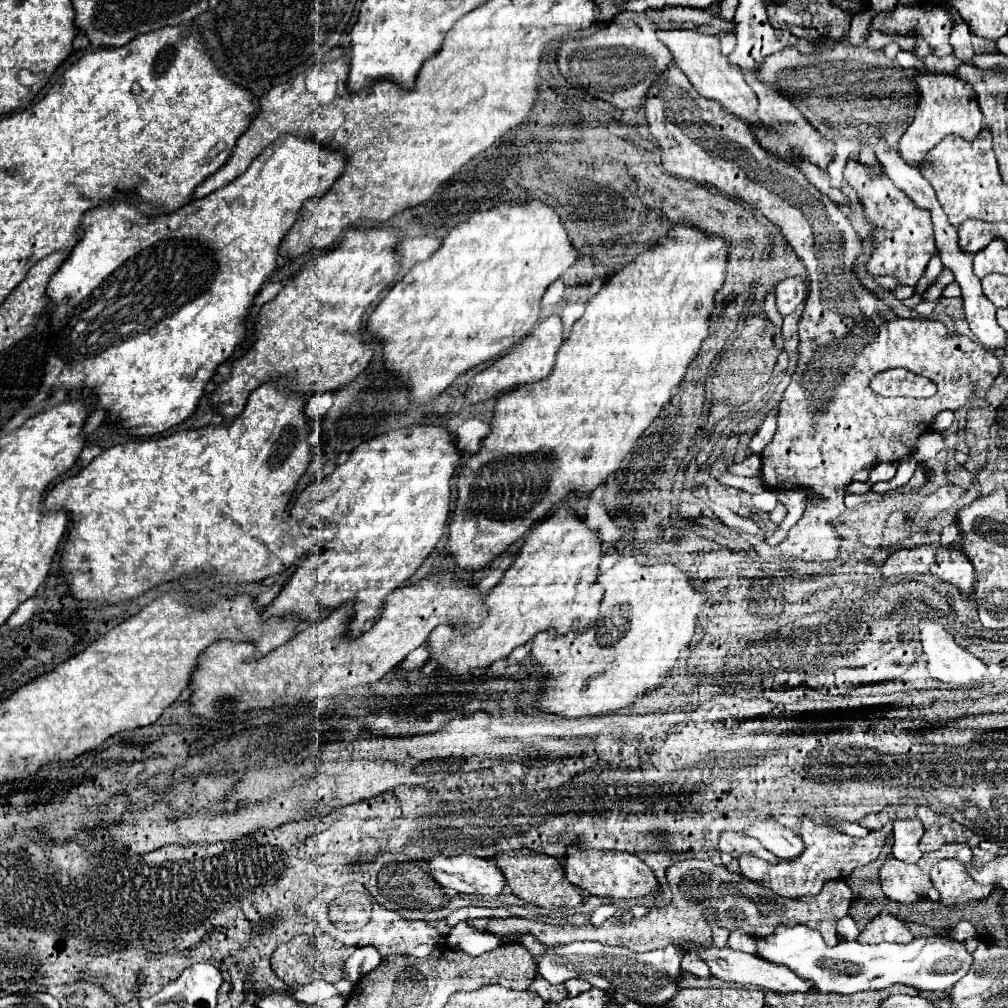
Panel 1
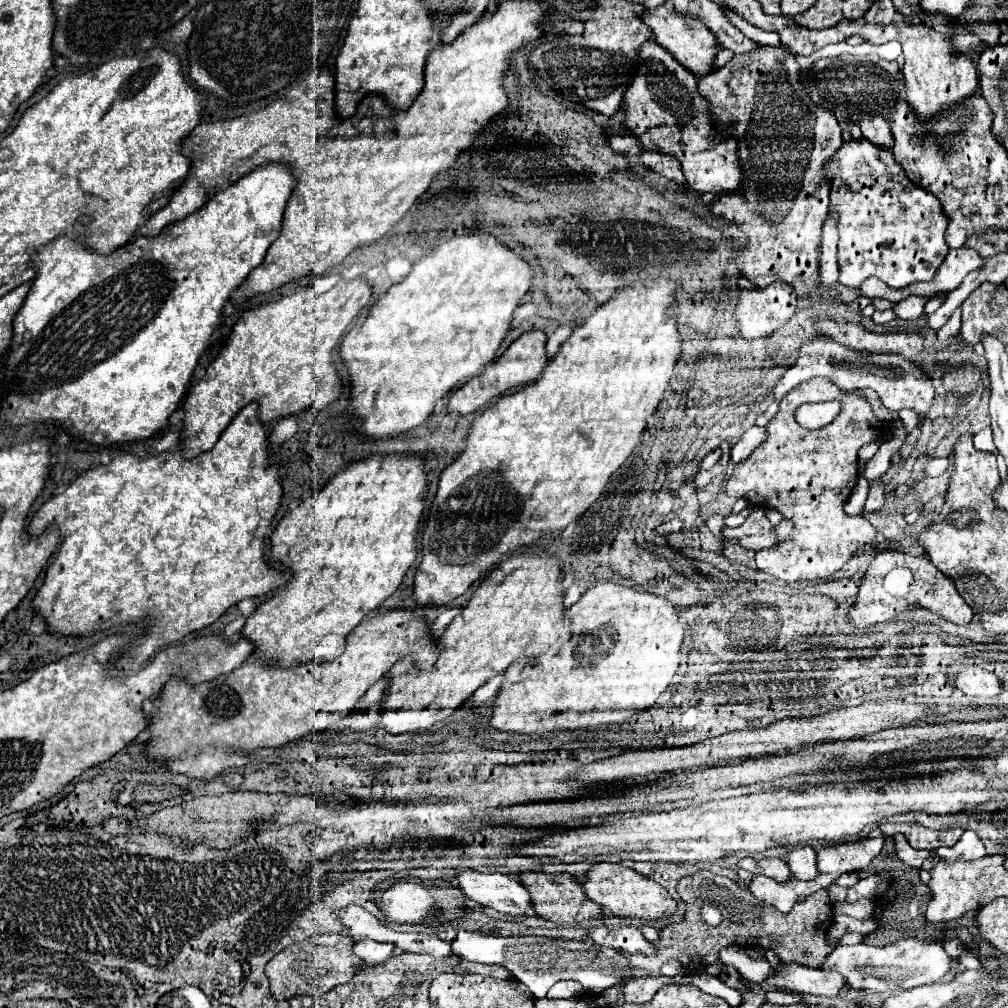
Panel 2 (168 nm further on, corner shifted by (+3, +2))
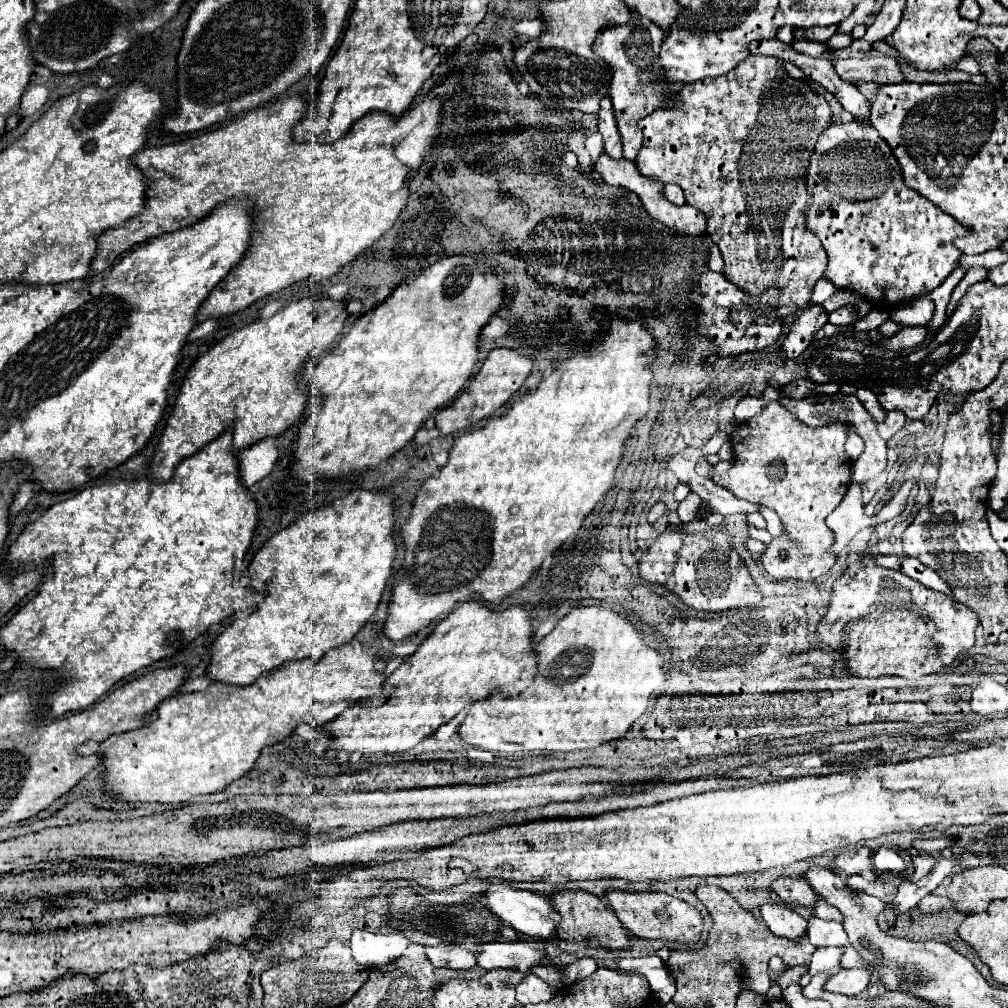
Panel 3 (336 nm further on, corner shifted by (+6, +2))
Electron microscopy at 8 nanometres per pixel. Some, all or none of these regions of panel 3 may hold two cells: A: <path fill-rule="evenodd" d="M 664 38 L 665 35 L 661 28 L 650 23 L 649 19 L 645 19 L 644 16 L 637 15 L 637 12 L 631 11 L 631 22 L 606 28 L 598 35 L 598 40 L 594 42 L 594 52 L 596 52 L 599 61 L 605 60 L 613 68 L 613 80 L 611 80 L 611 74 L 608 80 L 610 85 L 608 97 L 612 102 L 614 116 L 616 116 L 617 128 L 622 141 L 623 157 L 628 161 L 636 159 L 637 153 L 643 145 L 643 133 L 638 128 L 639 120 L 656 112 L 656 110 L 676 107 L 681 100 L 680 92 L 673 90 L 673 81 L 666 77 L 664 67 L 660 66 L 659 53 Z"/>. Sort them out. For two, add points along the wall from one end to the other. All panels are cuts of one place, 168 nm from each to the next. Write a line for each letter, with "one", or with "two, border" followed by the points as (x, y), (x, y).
A: one

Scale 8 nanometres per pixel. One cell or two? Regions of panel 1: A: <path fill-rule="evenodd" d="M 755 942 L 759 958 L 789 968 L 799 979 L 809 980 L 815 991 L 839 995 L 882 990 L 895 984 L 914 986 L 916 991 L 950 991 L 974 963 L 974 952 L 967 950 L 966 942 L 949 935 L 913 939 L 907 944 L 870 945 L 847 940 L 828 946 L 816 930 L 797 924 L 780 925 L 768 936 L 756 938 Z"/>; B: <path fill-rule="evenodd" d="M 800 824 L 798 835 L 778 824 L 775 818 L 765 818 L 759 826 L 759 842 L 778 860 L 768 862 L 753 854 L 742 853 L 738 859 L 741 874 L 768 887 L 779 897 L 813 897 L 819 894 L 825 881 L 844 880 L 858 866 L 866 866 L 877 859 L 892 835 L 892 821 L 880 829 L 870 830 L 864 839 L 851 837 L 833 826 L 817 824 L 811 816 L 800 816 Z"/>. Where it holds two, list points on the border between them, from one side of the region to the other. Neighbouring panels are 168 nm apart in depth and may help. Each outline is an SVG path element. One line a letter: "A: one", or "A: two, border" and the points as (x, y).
A: one
B: two, border (799, 834), (803, 845), (802, 850), (789, 859), (778, 859)

